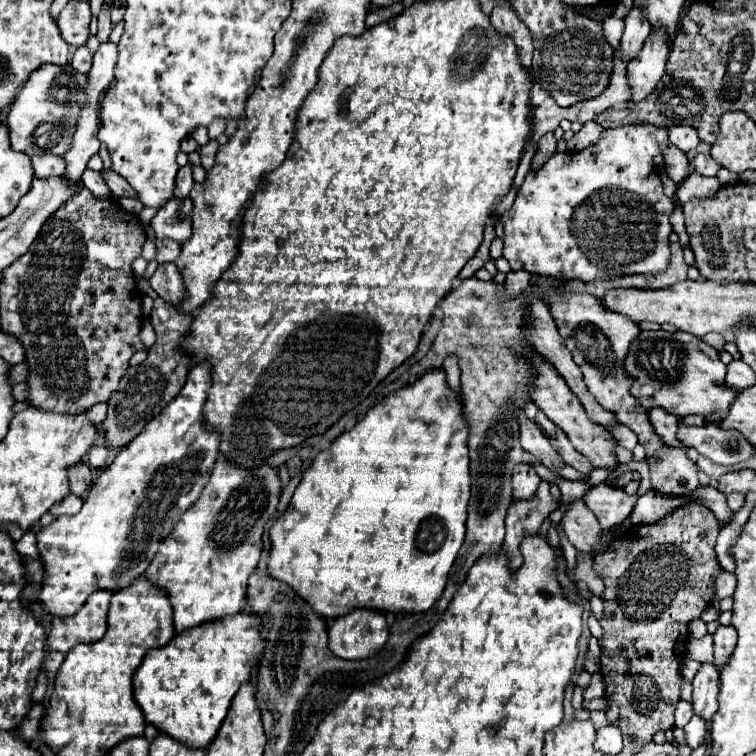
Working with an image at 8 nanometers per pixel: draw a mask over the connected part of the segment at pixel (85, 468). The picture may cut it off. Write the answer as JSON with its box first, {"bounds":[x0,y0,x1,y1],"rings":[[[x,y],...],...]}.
{"bounds":[71,463,91,497],"rings":[[[79,463],[79,467],[75,467],[75,471],[71,471],[71,491],[77,497],[85,497],[89,485],[91,485],[89,465],[87,463]]]}

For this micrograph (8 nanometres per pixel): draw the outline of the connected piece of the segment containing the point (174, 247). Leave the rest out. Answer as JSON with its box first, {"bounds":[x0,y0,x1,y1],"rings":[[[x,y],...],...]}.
{"bounds":[155,239,181,263],"rings":[[[157,239],[155,241],[157,245],[157,261],[159,263],[169,263],[169,261],[175,261],[179,255],[181,255],[181,245],[173,239]]]}

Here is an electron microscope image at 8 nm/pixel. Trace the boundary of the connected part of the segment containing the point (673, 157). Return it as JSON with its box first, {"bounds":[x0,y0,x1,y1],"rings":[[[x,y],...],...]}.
{"bounds":[663,147,689,185],"rings":[[[669,147],[667,151],[663,151],[663,159],[665,159],[665,171],[667,175],[679,185],[687,179],[689,175],[689,159],[683,151],[679,151],[677,147]]]}

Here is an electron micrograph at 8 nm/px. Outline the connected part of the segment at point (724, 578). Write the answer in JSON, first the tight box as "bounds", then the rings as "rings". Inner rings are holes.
{"bounds":[715,571,735,599],"rings":[[[721,571],[717,581],[715,581],[715,595],[719,599],[723,599],[723,597],[733,595],[733,591],[735,591],[735,575],[731,575],[727,571]]]}

